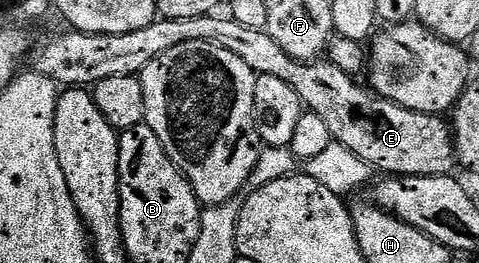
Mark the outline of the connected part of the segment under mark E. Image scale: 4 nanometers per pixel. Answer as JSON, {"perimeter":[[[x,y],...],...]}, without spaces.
{"perimeter":[[[199,16],[198,19],[188,20],[158,19],[150,26],[126,35],[106,36],[67,31],[68,33],[54,38],[41,51],[34,67],[38,73],[46,75],[57,86],[87,88],[95,86],[102,79],[139,76],[147,63],[152,62],[171,47],[180,46],[186,42],[210,43],[238,55],[238,59],[242,59],[242,63],[246,63],[246,67],[250,67],[253,73],[275,75],[285,83],[290,83],[290,87],[294,87],[294,91],[300,97],[301,106],[307,107],[314,115],[319,115],[326,123],[326,127],[330,127],[333,142],[350,147],[350,151],[354,151],[354,155],[358,155],[358,159],[372,166],[373,170],[380,172],[381,169],[384,175],[394,177],[447,177],[453,172],[452,168],[457,168],[456,138],[451,124],[443,116],[422,111],[410,111],[398,103],[387,101],[385,97],[380,97],[377,93],[372,92],[371,88],[363,84],[362,86],[355,85],[354,77],[344,73],[329,59],[317,59],[311,63],[299,61],[286,55],[286,51],[282,51],[282,47],[274,43],[274,39],[267,31],[253,31],[250,27],[242,27],[242,23],[233,21],[231,16],[220,16]]]}

